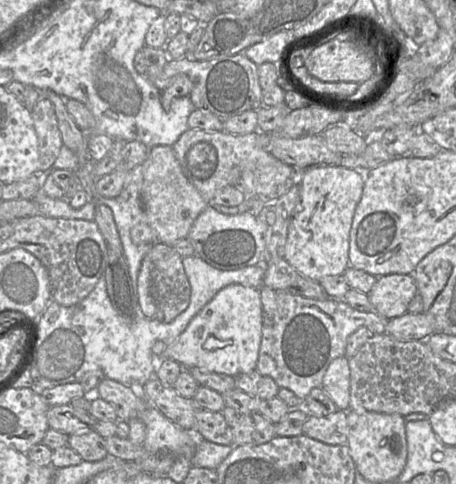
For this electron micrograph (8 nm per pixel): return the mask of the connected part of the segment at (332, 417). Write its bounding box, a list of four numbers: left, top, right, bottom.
[303,411,348,445]

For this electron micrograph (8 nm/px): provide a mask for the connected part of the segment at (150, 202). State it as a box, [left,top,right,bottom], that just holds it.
[141,147,208,245]

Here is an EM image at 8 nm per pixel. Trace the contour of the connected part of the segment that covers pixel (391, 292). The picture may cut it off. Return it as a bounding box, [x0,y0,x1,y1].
[368,274,417,320]

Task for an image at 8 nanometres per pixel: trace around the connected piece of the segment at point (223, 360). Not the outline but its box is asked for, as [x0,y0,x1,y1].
[159,284,262,377]

